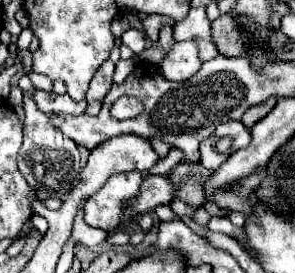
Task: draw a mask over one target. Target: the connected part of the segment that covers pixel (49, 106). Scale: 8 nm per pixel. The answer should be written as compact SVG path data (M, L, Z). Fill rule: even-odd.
M21 76L17 84L19 84L19 88L21 88L25 94L29 92L29 94L33 96L37 108L43 110L43 112L67 112L67 114L75 114L75 116L77 116L77 114L83 114L85 108L87 108L87 102L85 102L85 100L75 102L75 100L71 100L71 96L67 96L67 94L61 94L61 96L59 96L59 94L53 94L53 92L37 90L27 76Z

